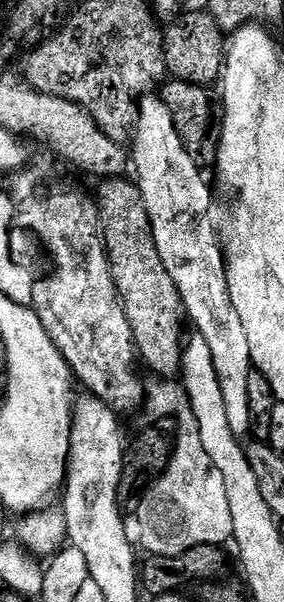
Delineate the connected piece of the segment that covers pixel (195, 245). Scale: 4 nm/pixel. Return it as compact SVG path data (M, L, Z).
M160 102L156 106L156 124L142 127L132 136L136 183L151 224L155 246L183 300L185 315L189 321L192 320L197 335L204 338L212 353L232 432L244 438L250 428L252 361L247 334L227 290L224 252L216 242L213 226L208 223L212 194L200 176L201 168L184 149L172 122L172 114L165 104Z

